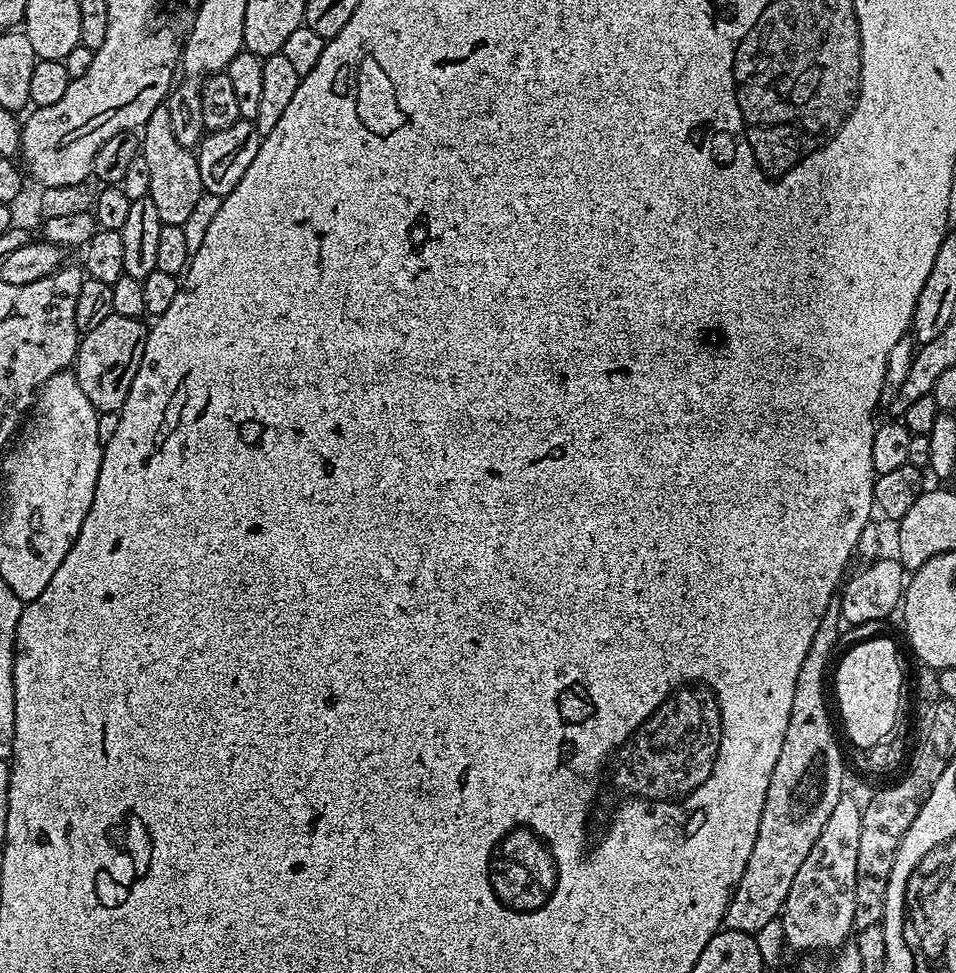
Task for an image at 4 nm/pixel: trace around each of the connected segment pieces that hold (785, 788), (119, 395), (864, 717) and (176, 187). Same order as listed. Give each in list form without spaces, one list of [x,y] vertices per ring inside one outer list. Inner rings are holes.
[[[833,602],[826,614],[822,614],[814,642],[810,642],[810,650],[802,661],[802,670],[798,670],[794,706],[790,706],[790,722],[786,726],[786,738],[782,738],[782,754],[778,754],[778,762],[774,762],[774,774],[770,774],[758,838],[754,838],[750,862],[746,862],[746,870],[742,870],[742,878],[724,915],[724,928],[754,934],[762,930],[766,922],[779,917],[790,894],[794,874],[798,874],[802,862],[806,862],[810,846],[818,842],[822,826],[826,826],[834,806],[838,806],[845,791],[844,760],[840,757],[840,744],[836,741],[836,732],[828,717],[830,700],[824,697],[824,675],[830,672],[828,659],[836,648],[840,626],[840,605]]]
[[[113,314],[106,318],[106,322],[94,326],[94,330],[81,335],[74,371],[78,386],[82,386],[97,413],[119,412],[126,402],[126,394],[130,394],[130,382],[134,382],[134,374],[138,374],[138,366],[142,362],[142,350],[146,350],[149,325],[144,322],[134,316]]]
[[[876,636],[873,640],[864,640],[861,644],[856,644],[844,657],[840,660],[840,665],[835,665],[834,676],[836,672],[836,700],[834,696],[834,704],[840,707],[840,720],[844,723],[844,732],[848,735],[848,740],[853,744],[853,749],[859,750],[869,748],[878,742],[882,742],[882,738],[886,738],[886,734],[890,734],[897,727],[896,719],[900,716],[900,695],[904,692],[904,668],[900,665],[900,652],[896,649],[896,644],[888,636]]]
[[[167,106],[154,110],[154,114],[150,114],[150,118],[144,123],[140,136],[140,150],[150,170],[150,190],[147,196],[158,209],[161,224],[183,226],[205,190],[202,186],[202,174],[198,170],[196,152],[184,148],[182,142],[174,138],[174,126],[170,124],[170,110]]]

